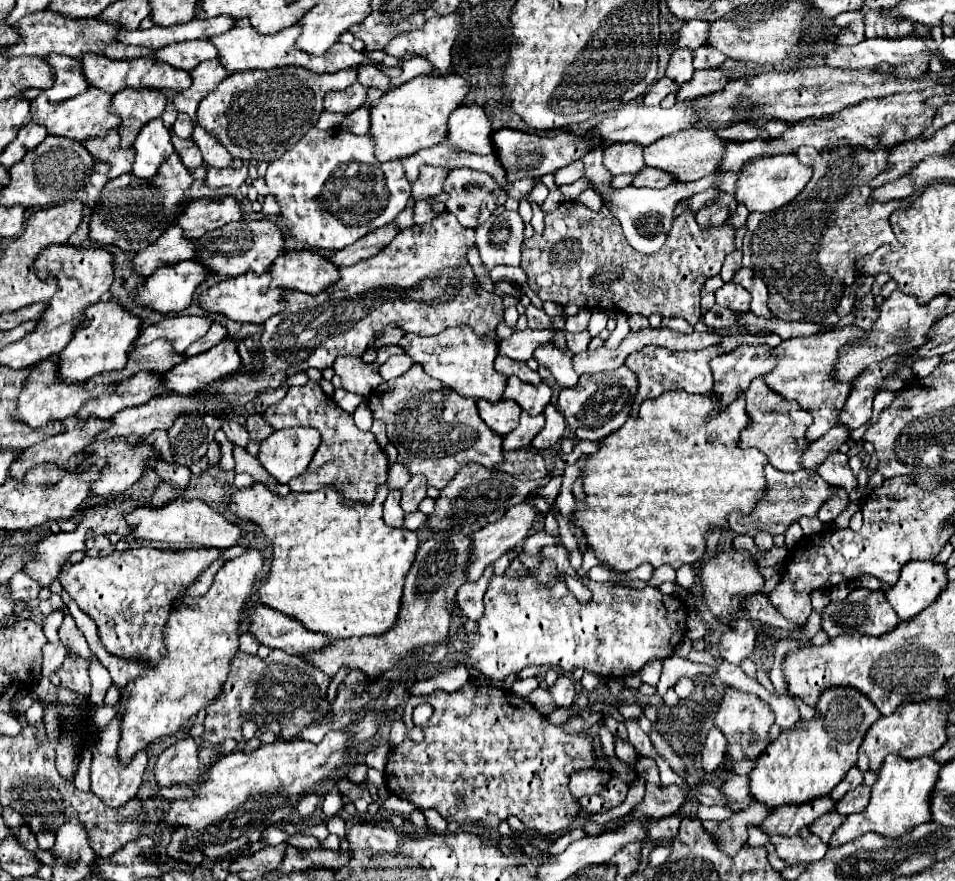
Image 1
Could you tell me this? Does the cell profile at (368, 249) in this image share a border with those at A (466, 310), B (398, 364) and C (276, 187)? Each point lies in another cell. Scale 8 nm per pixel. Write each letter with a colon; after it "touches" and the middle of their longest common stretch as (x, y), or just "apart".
A: touches (374, 254)
B: apart
C: touches (365, 234)

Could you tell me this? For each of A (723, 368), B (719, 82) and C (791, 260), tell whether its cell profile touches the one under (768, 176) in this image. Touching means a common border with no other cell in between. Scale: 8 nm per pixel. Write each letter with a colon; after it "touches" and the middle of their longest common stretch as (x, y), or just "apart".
A: apart
B: apart
C: touches (798, 194)

